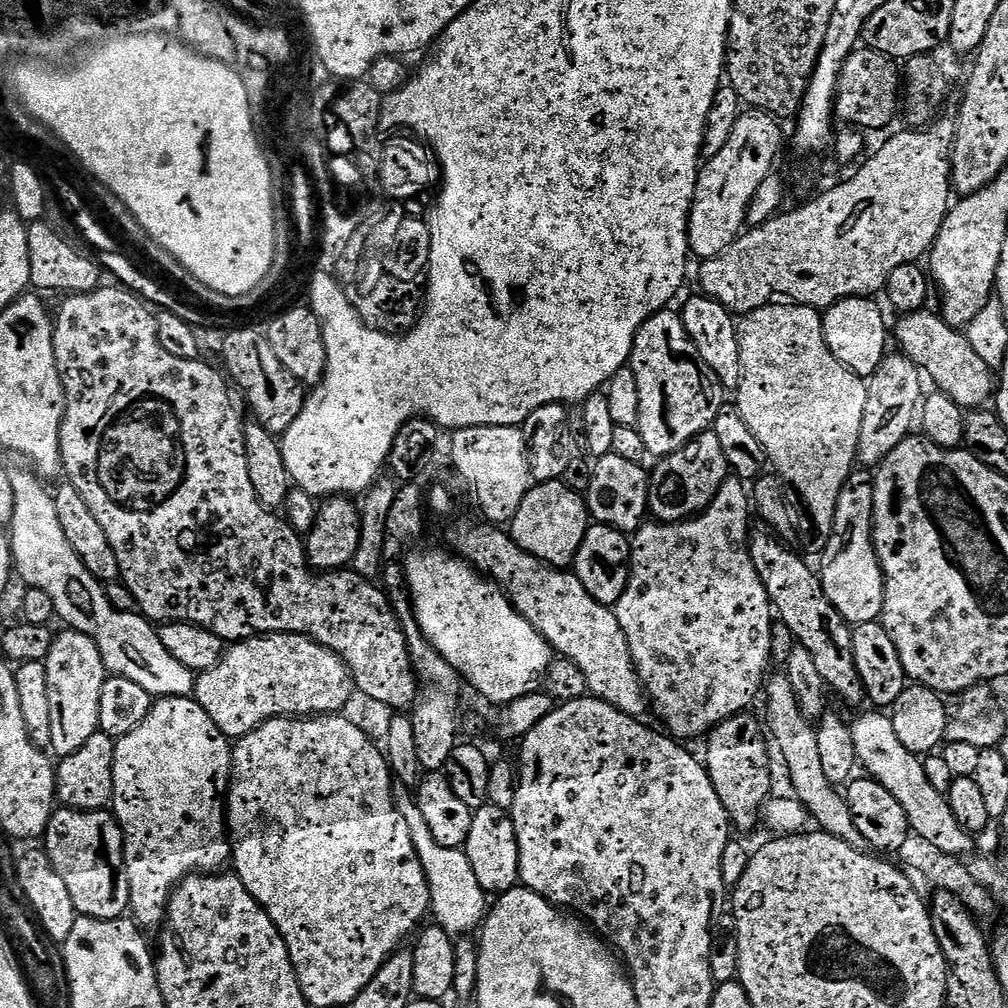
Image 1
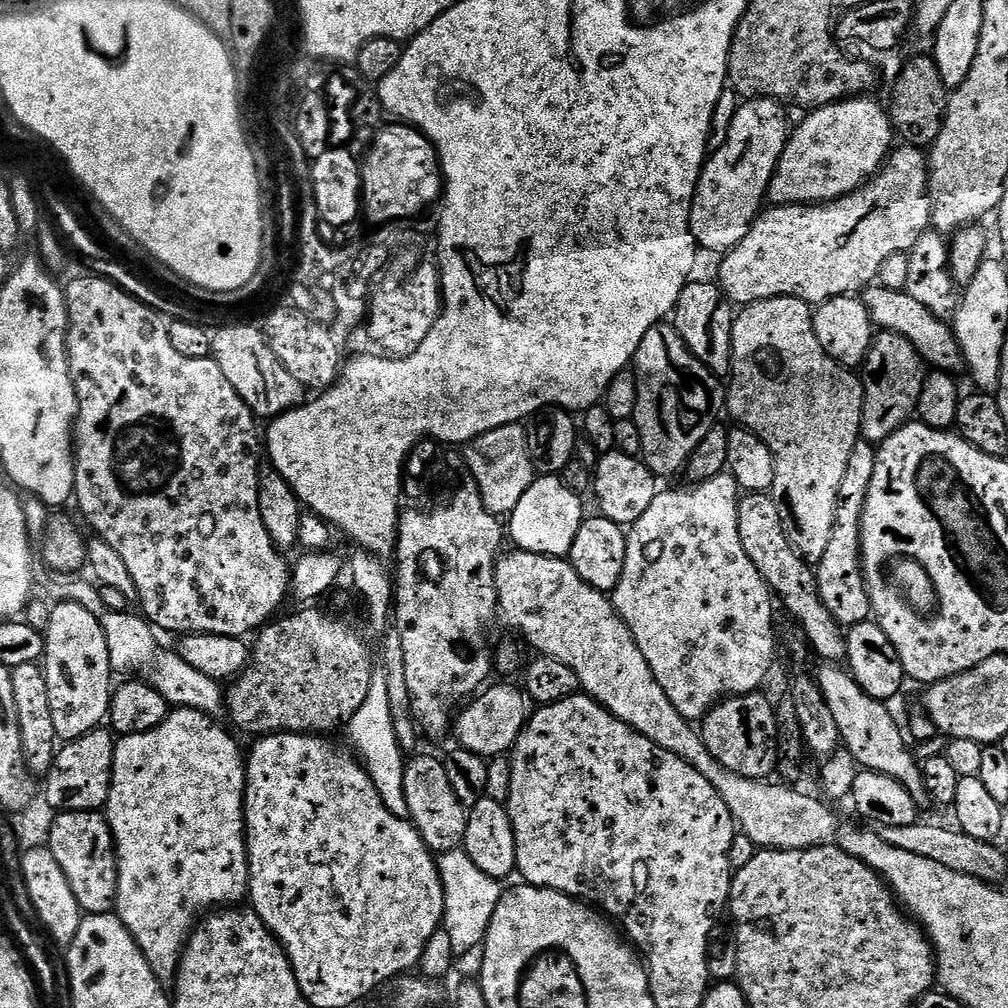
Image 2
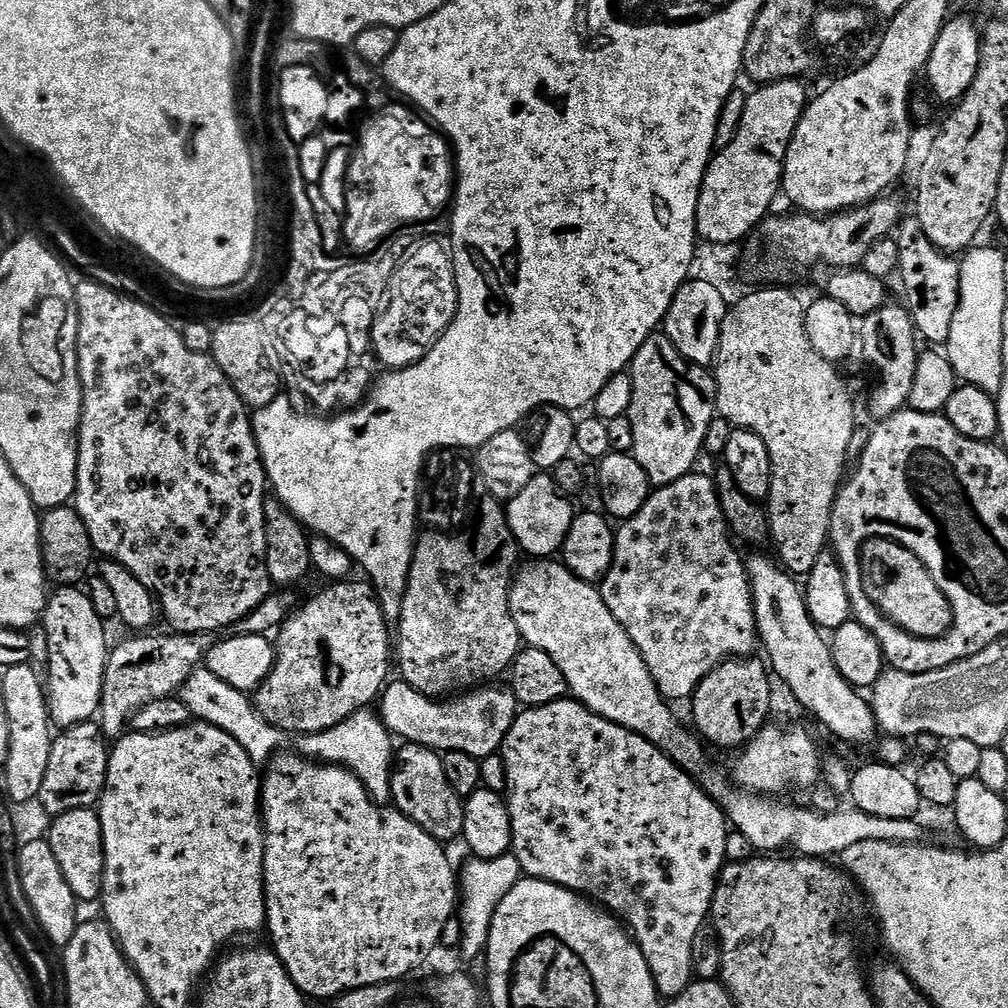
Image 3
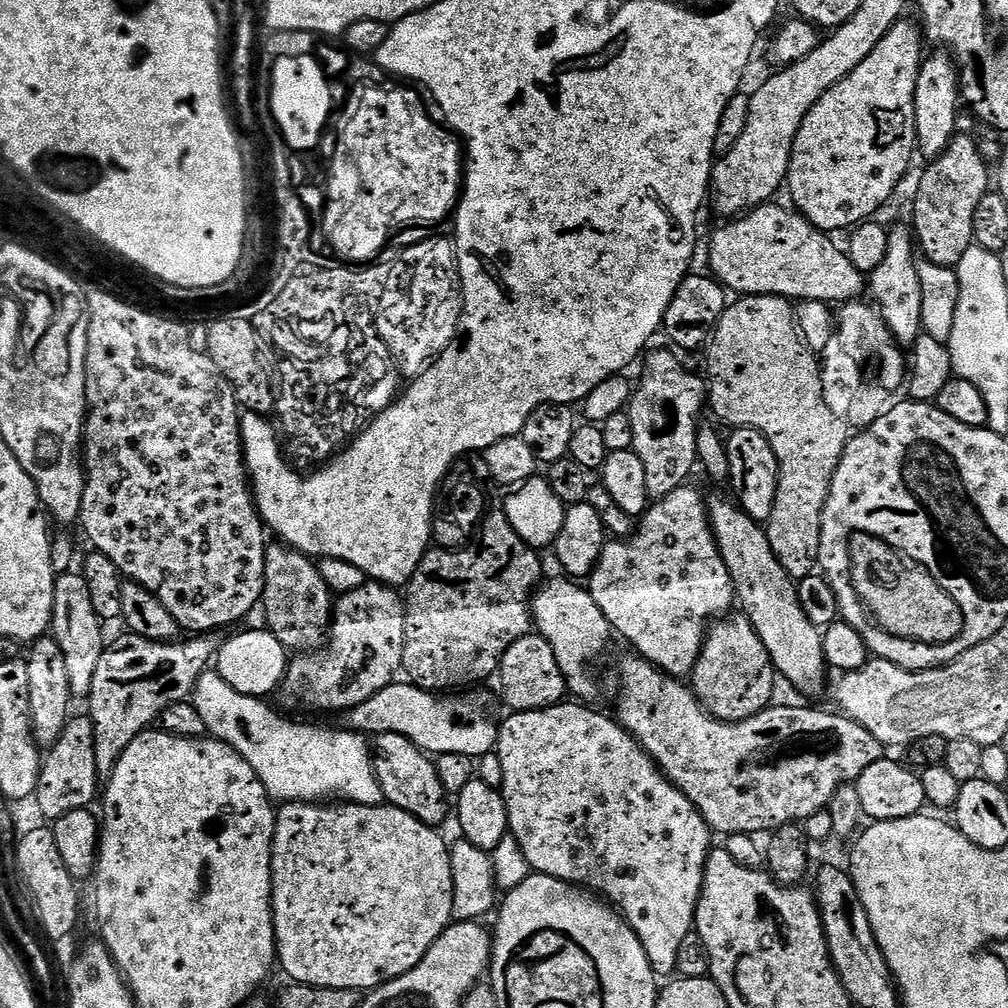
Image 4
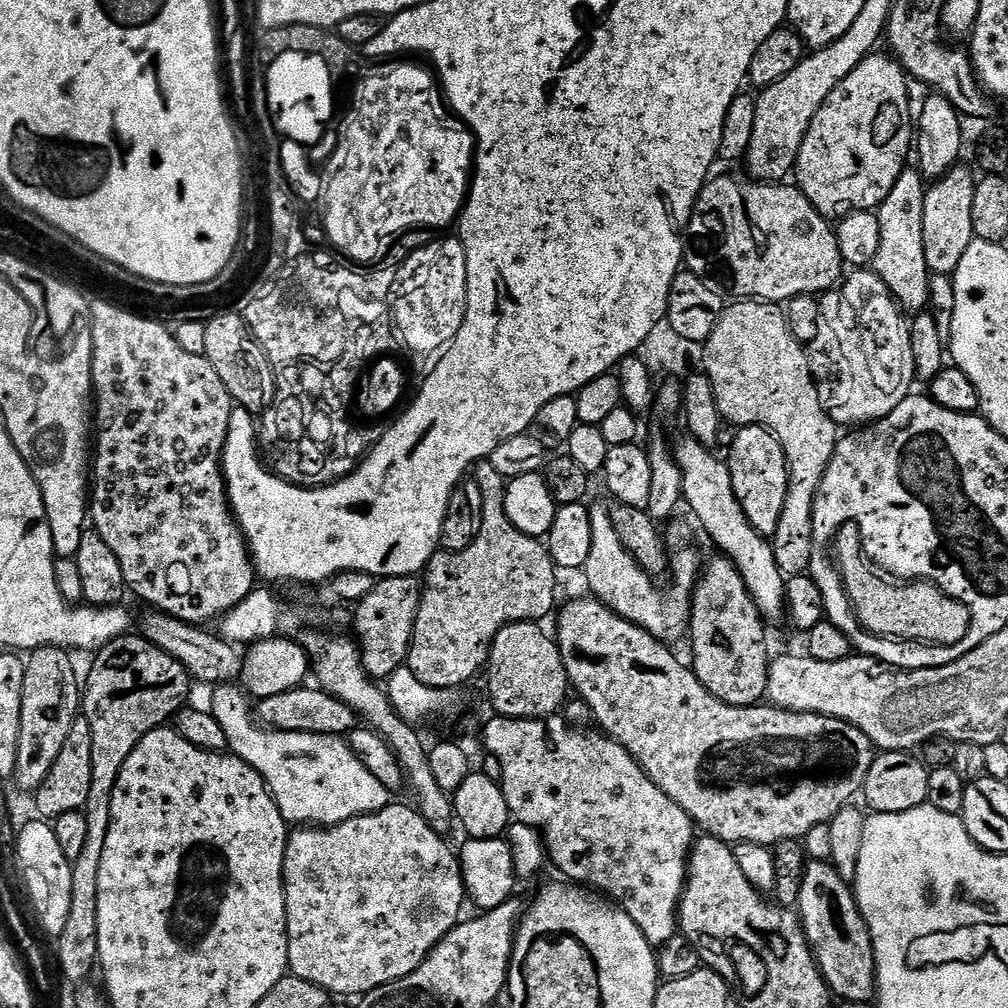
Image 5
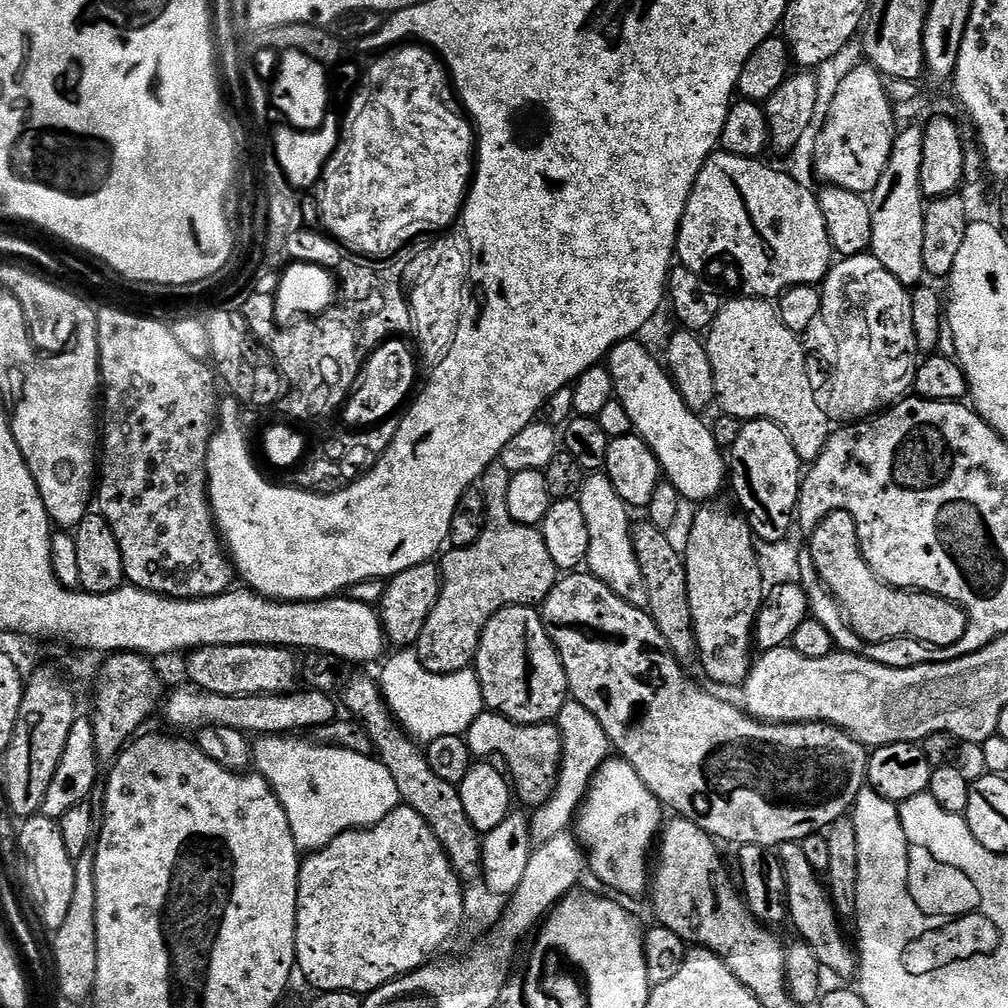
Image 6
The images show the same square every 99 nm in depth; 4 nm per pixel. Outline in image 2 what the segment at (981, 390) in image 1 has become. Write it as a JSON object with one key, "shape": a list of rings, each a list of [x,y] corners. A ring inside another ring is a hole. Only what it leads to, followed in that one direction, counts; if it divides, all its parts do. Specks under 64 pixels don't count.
{"shape":[[[869,286],[864,289],[862,299],[873,325],[885,332],[893,332],[899,336],[904,336],[910,341],[925,365],[949,374],[956,374],[961,371],[962,357],[960,347],[956,341],[956,333],[943,319],[935,317],[922,304],[916,302],[908,292]]]}

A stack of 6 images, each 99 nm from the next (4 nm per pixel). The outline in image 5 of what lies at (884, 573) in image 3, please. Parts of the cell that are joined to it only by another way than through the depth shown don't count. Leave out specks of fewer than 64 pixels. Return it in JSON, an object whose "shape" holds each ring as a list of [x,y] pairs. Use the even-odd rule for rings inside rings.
{"shape":[[[854,526],[848,528],[836,528],[830,538],[826,540],[826,544],[820,546],[820,550],[812,552],[824,552],[826,554],[826,564],[830,564],[836,582],[840,584],[842,596],[848,602],[848,610],[858,626],[858,630],[862,634],[866,634],[868,638],[898,646],[898,644],[916,644],[920,648],[928,648],[928,650],[954,650],[956,646],[960,646],[968,634],[970,634],[970,614],[964,610],[964,606],[956,606],[954,602],[942,598],[938,592],[934,592],[932,588],[926,586],[916,586],[916,588],[908,588],[908,590],[884,590],[880,588],[880,582],[876,576],[872,576],[872,572],[864,566],[864,558],[862,558],[862,536],[860,530]]]}

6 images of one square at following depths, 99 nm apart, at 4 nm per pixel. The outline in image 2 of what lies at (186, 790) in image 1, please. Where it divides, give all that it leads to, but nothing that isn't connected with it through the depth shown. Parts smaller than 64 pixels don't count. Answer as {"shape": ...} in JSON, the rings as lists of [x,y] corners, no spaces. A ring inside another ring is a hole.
{"shape":[[[173,707],[167,718],[154,730],[131,732],[128,736],[120,736],[114,750],[112,785],[106,805],[106,819],[112,831],[112,840],[116,843],[118,866],[118,894],[114,914],[125,924],[126,930],[133,936],[146,962],[161,982],[175,981],[176,971],[180,969],[180,955],[184,953],[188,937],[192,935],[205,913],[209,910],[223,909],[225,906],[239,905],[243,901],[240,899],[248,896],[248,837],[244,830],[246,756],[243,751],[240,753],[235,738],[226,729],[219,728],[216,722],[213,717],[193,708]]]}

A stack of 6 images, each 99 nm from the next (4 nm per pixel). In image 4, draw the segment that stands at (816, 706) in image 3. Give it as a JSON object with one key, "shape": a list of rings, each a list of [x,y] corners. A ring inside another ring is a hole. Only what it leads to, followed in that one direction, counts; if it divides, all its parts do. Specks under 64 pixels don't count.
{"shape":[[[716,496],[707,501],[706,507],[716,549],[722,554],[722,562],[726,562],[726,570],[730,570],[739,607],[740,604],[744,607],[741,608],[743,615],[754,626],[758,638],[762,638],[762,646],[766,646],[777,673],[783,679],[785,676],[802,695],[820,696],[824,692],[826,673],[821,629],[806,618],[806,610],[802,610],[798,598],[797,581],[782,570],[782,562],[778,562],[770,546],[767,531],[760,522],[747,516],[739,503],[729,500]]]}

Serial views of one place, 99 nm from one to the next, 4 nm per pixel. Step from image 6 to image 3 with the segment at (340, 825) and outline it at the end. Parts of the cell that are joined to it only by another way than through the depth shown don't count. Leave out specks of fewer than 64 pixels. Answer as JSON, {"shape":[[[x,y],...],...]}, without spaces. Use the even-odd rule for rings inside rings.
{"shape":[[[207,666],[196,668],[184,679],[184,687],[178,693],[178,699],[186,705],[192,717],[197,721],[230,734],[230,738],[234,738],[234,742],[238,742],[238,746],[242,746],[242,750],[250,754],[250,758],[256,765],[267,765],[272,757],[281,751],[282,733],[280,729],[273,724],[266,723],[256,711],[253,701],[245,693],[234,690],[234,686],[210,674]],[[375,711],[355,712],[349,720],[338,726],[330,730],[301,735],[299,740],[299,755],[325,764],[339,764],[341,768],[347,768],[361,780],[377,804],[387,805],[391,801],[394,737]]]}

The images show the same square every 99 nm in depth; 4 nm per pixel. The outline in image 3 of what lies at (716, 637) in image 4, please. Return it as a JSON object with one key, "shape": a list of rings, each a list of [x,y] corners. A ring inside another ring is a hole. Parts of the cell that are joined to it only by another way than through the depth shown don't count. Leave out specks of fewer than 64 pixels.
{"shape":[[[733,658],[720,664],[710,674],[706,674],[704,681],[697,686],[696,693],[690,697],[692,720],[697,728],[695,731],[709,745],[712,743],[720,748],[743,749],[769,723],[773,681],[765,661],[756,659]]]}

